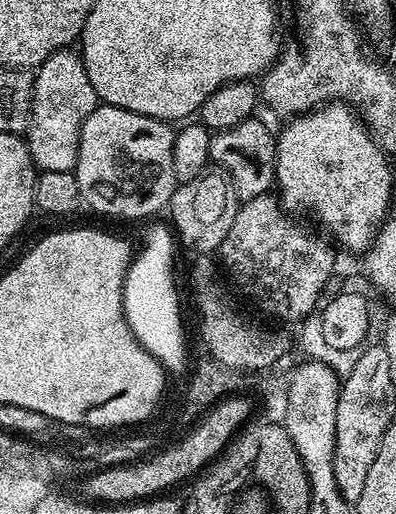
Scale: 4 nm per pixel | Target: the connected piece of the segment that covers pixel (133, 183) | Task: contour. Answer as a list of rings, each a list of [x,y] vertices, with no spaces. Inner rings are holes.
[[[99,103],[98,107],[92,110],[92,114],[88,114],[88,118],[84,118],[84,126],[80,130],[80,150],[78,151],[76,166],[73,171],[76,182],[80,186],[80,194],[82,195],[85,207],[90,207],[92,211],[99,212],[102,216],[123,216],[126,220],[140,220],[139,222],[153,217],[155,215],[153,212],[158,212],[161,208],[163,211],[169,205],[176,187],[176,177],[174,167],[172,166],[172,158],[174,157],[174,133],[175,129],[167,121],[157,120],[144,114],[136,114],[132,110],[124,110],[120,106]]]

